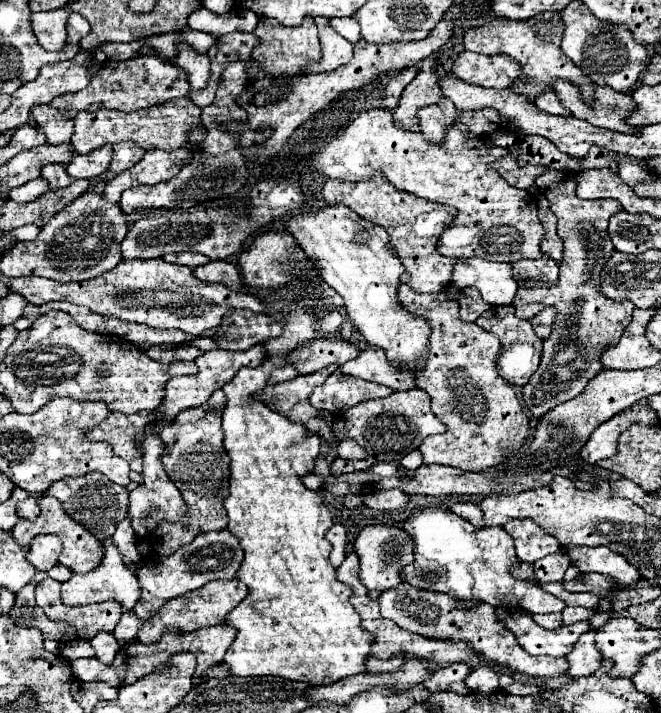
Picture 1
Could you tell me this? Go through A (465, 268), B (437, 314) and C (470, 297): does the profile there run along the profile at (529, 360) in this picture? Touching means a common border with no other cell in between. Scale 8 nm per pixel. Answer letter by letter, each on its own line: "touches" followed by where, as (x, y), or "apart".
A: touches (501, 305)
B: touches (497, 355)
C: touches (481, 313)

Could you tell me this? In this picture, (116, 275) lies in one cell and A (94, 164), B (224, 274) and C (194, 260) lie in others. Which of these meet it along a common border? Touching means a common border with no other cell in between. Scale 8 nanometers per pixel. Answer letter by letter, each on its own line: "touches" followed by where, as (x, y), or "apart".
A: apart
B: touches (214, 282)
C: touches (176, 264)

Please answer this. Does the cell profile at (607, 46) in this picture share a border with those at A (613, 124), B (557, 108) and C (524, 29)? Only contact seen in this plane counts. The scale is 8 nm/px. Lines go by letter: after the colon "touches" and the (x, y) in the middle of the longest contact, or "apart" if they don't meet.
A: touches (613, 89)
B: apart
C: touches (569, 57)

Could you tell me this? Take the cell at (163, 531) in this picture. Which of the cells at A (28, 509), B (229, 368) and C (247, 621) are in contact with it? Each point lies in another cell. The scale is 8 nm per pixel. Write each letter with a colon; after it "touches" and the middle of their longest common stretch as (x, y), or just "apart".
A: apart
B: touches (194, 406)
C: touches (229, 458)

